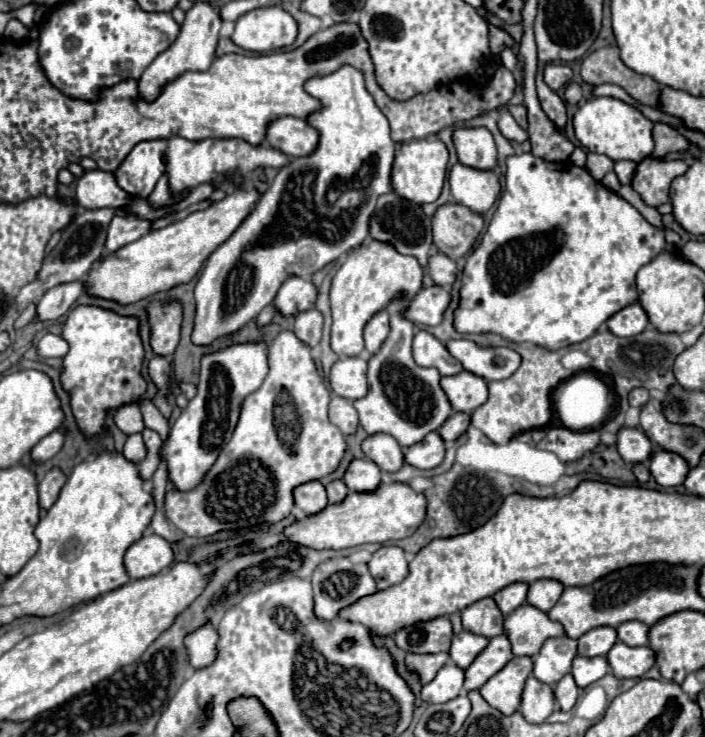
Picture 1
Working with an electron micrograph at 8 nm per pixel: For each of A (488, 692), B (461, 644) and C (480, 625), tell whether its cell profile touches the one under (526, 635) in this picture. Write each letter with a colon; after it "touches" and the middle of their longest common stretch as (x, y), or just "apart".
A: touches (524, 655)
B: apart
C: touches (502, 625)

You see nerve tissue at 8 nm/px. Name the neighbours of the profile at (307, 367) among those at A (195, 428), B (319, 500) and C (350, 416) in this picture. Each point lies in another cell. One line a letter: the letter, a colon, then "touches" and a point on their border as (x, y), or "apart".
A: touches (234, 427)
B: touches (297, 486)
C: touches (330, 419)

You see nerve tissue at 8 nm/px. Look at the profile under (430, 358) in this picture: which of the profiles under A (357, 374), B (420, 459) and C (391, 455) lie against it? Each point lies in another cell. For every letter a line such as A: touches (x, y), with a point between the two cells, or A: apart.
A: apart
B: apart
C: apart

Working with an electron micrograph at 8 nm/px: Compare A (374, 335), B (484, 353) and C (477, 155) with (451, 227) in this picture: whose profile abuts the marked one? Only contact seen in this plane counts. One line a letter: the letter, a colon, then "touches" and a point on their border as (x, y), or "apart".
A: apart
B: apart
C: apart

